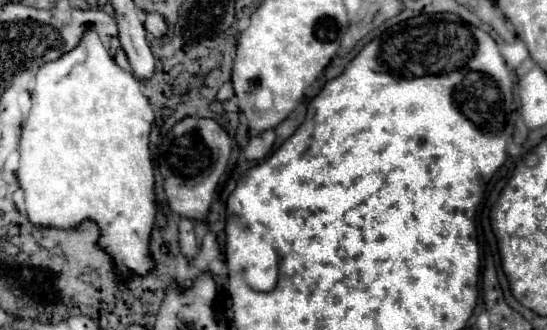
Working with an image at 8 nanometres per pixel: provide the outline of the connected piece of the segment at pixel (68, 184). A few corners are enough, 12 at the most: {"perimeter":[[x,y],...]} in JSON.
{"perimeter":[[96,32],[38,68],[18,184],[148,274],[152,106]]}

